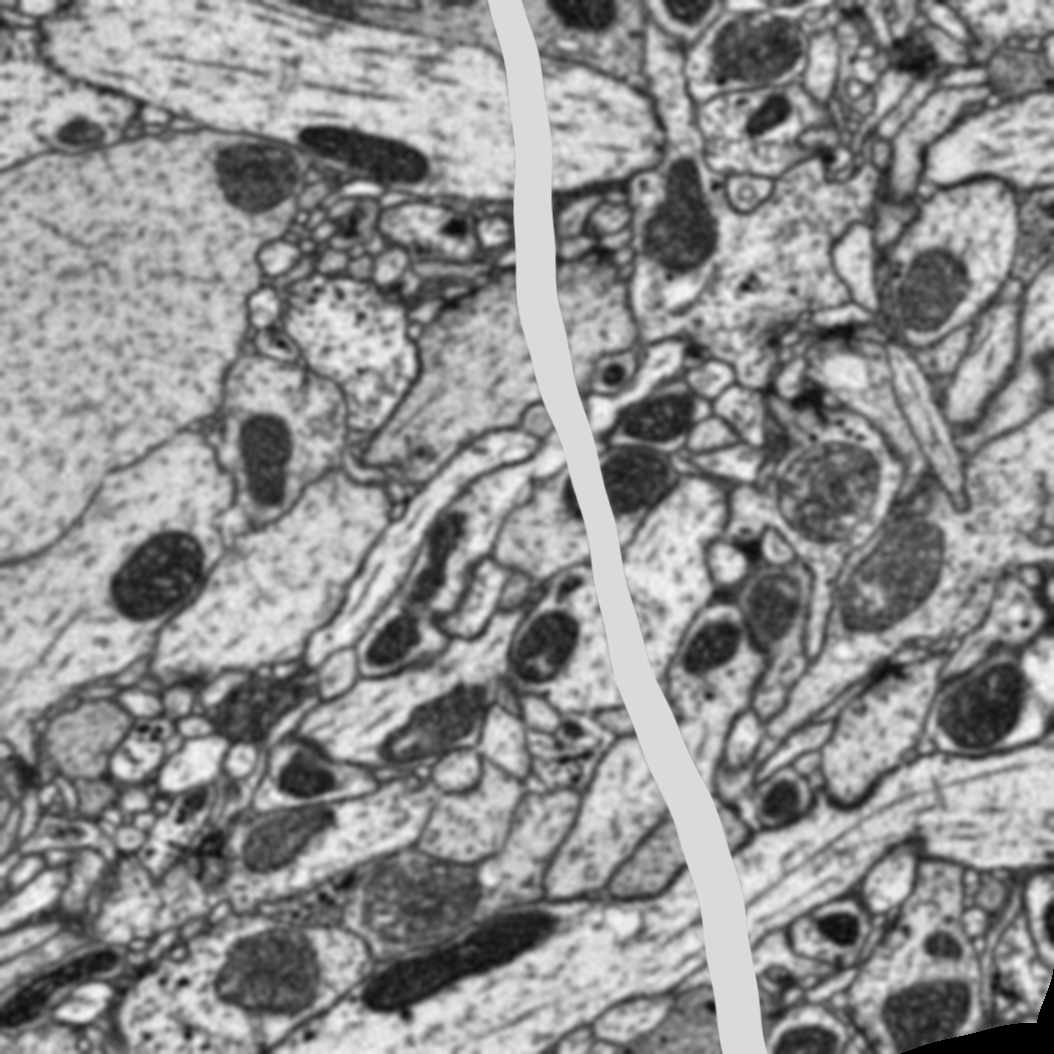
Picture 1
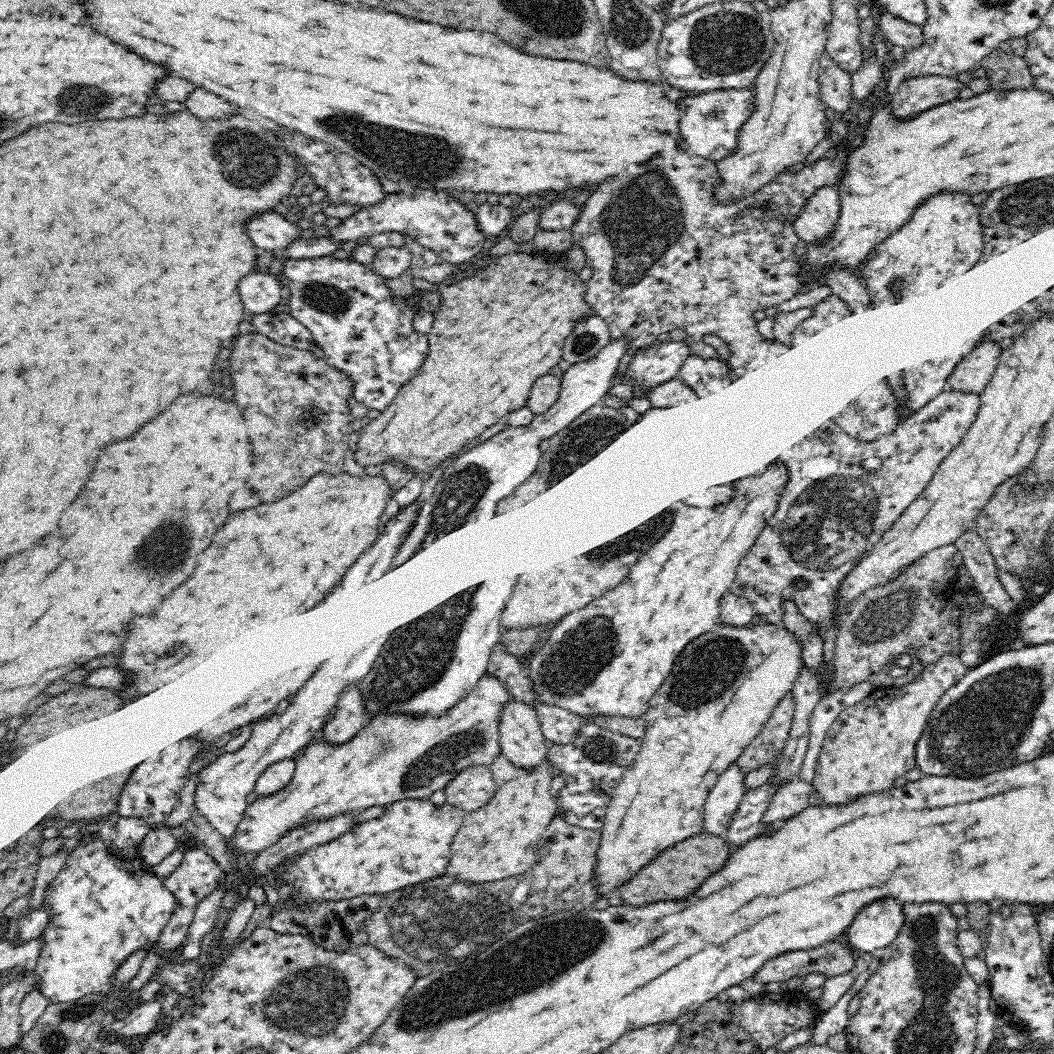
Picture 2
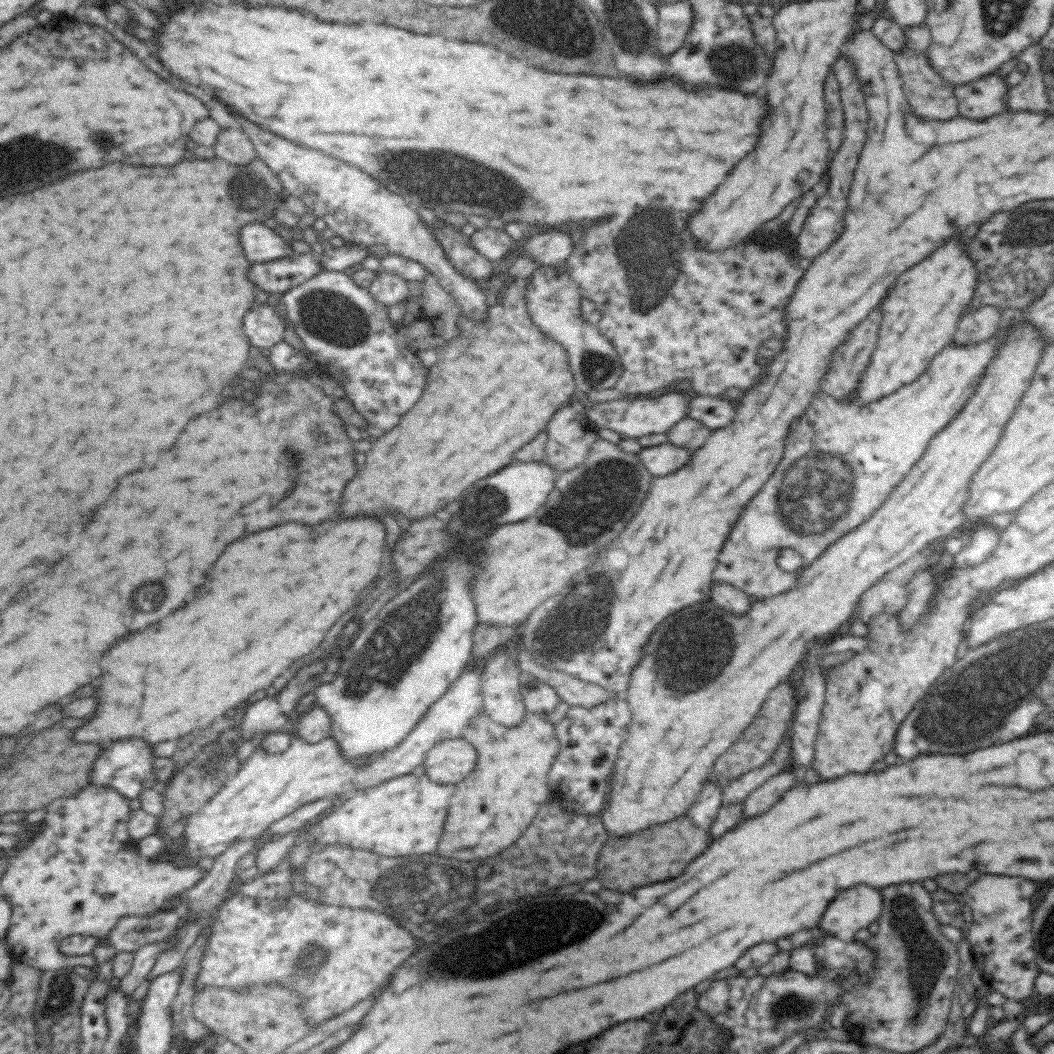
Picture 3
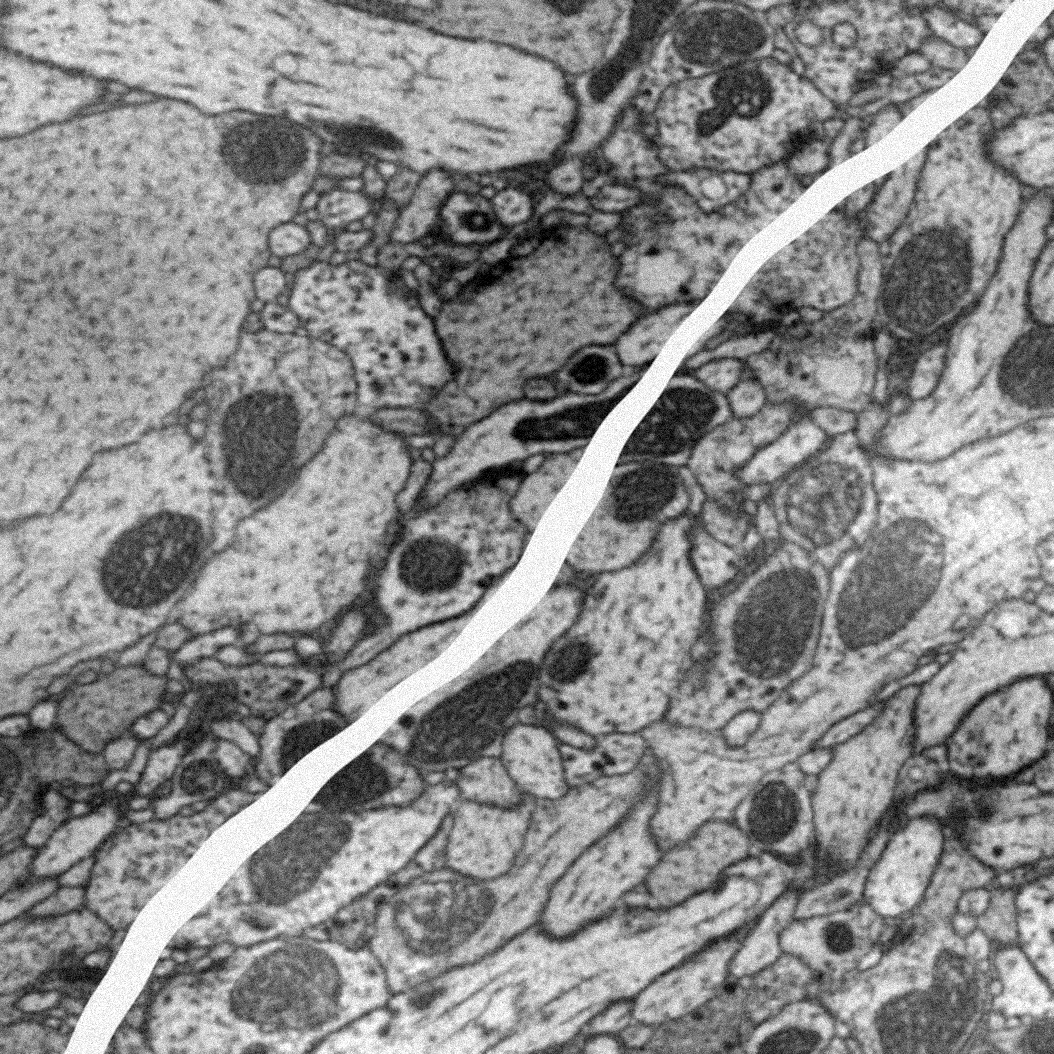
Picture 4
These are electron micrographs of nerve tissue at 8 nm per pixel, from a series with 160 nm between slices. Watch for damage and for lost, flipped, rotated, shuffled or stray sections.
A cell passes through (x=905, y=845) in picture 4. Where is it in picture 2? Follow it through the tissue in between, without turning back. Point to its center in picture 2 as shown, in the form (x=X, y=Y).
(x=876, y=927)

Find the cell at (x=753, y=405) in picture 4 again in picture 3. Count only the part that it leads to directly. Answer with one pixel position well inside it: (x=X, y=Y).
(x=715, y=413)

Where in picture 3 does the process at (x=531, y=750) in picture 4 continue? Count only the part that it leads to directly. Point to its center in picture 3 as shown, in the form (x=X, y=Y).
(x=502, y=695)

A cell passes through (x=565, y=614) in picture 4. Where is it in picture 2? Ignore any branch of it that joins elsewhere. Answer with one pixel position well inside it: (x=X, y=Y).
(x=396, y=758)

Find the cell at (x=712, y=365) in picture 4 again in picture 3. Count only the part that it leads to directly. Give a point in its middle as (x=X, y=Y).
(x=632, y=418)

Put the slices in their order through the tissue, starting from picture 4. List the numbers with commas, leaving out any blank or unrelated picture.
4, 1, 2, 3

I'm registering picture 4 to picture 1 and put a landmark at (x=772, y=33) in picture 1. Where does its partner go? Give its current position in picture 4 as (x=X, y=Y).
(x=736, y=26)

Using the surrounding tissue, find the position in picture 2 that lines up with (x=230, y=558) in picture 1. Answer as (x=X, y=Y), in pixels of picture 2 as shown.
(x=231, y=533)

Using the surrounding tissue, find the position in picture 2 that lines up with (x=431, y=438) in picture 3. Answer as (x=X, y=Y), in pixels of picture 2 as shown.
(x=421, y=417)

